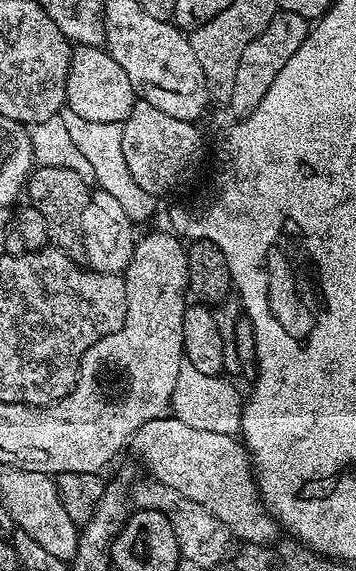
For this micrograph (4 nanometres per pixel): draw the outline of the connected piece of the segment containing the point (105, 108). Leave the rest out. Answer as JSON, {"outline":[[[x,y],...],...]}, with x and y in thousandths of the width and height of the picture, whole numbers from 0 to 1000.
{"outline":[[[219,81],[199,96],[197,124],[185,138],[185,189],[191,196],[250,214],[343,217],[382,180],[379,156],[292,84]]]}

